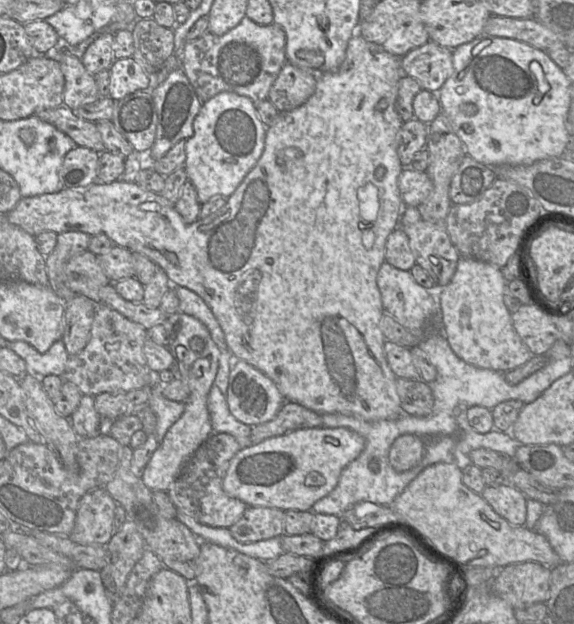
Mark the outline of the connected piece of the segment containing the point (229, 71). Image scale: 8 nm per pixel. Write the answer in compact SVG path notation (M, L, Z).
M245 16L235 28L224 35L217 36L208 31L194 40L187 41L183 49L181 67L203 103L220 92L231 91L249 97L256 104L268 98L270 88L286 62L284 30L274 23L259 25Z

